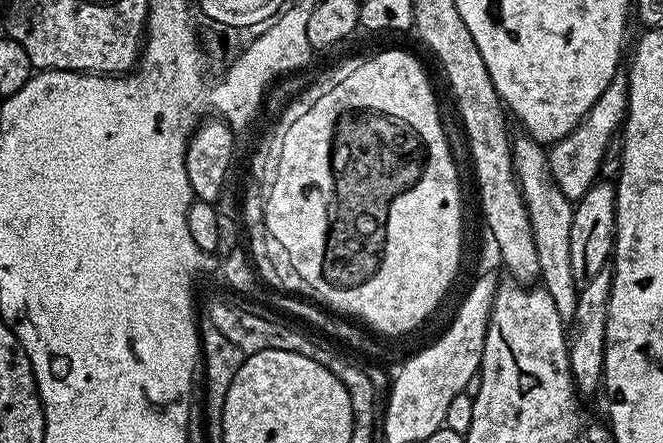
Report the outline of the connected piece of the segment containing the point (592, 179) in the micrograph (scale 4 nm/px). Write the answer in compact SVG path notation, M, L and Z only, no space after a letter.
M618 74L612 79L610 86L606 86L602 98L598 98L598 102L594 102L592 109L585 114L579 126L547 149L548 169L552 180L567 200L577 202L597 182L606 146L609 145L610 138L621 131L627 115L628 78L627 75Z

